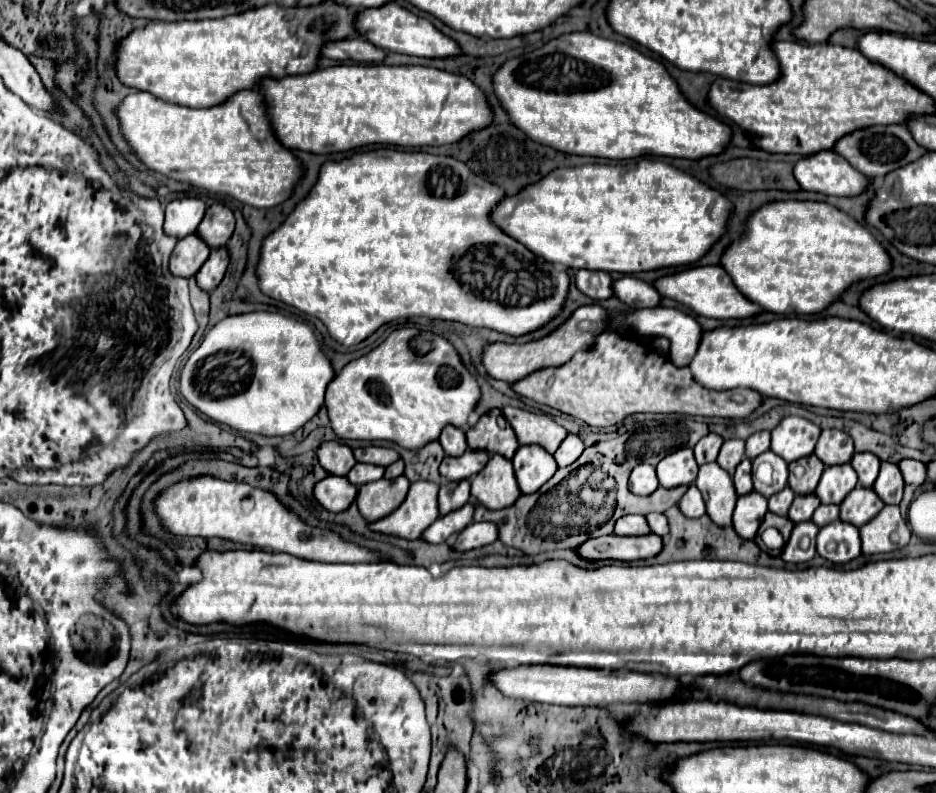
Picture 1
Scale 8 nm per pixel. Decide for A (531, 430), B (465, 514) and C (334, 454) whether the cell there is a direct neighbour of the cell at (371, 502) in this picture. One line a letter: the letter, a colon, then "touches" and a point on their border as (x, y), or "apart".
A: apart
B: apart
C: apart

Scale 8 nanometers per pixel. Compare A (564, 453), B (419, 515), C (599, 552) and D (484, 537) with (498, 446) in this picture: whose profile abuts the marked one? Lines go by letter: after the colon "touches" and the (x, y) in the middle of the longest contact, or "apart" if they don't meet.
A: apart
B: apart
C: apart
D: apart

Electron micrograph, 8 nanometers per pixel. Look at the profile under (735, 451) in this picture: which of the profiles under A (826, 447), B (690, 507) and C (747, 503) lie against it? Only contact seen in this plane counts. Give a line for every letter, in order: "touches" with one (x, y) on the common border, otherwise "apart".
A: apart
B: apart
C: apart

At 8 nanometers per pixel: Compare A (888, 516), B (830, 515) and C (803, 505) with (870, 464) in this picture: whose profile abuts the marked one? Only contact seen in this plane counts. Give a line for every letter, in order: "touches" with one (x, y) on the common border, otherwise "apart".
A: apart
B: apart
C: apart

